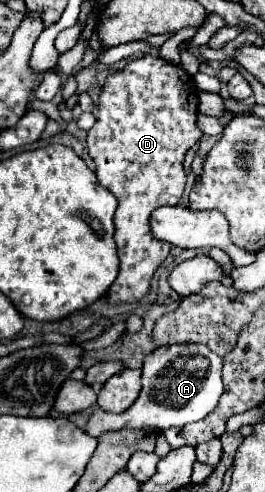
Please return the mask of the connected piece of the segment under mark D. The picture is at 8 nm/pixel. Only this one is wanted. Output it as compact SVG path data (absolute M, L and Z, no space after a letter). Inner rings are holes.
M144 54L142 58L132 60L124 70L108 76L106 84L102 86L98 120L88 130L88 152L96 162L98 182L118 198L118 208L114 214L114 242L120 258L120 272L104 294L110 306L140 302L144 296L148 296L152 274L170 254L170 244L154 238L148 218L156 208L174 206L182 198L186 186L186 172L182 168L184 154L202 138L202 132L196 126L196 94L198 90L194 86L194 80L186 70L166 62L162 56L152 54Z

